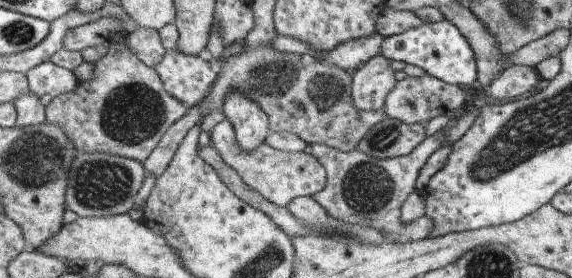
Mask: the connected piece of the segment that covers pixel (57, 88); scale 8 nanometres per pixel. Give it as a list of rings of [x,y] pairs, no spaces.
[[[43,62],[27,71],[28,91],[36,96],[49,95],[54,98],[59,94],[73,93],[78,81],[71,70]]]

